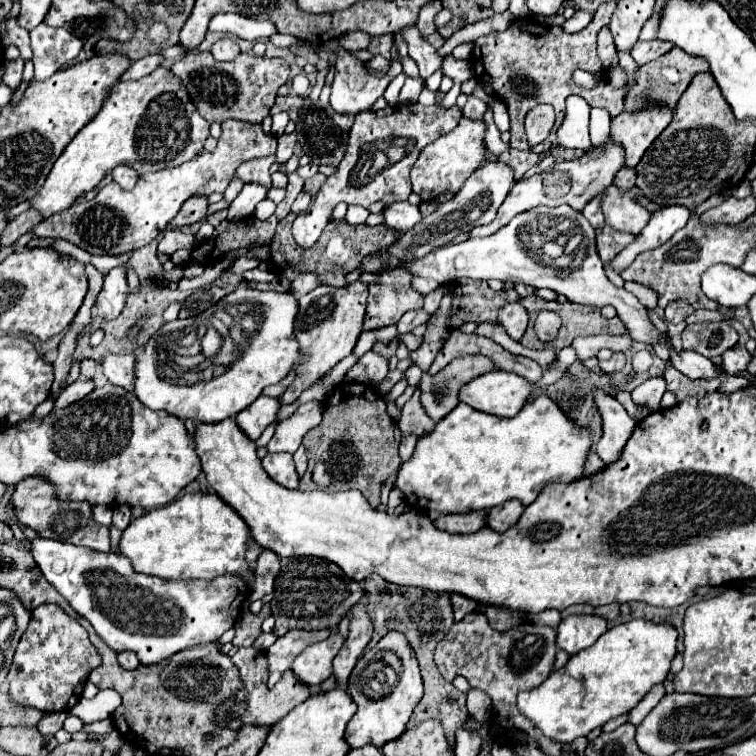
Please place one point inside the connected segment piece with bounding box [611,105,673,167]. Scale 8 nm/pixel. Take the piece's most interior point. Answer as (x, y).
(634, 132)

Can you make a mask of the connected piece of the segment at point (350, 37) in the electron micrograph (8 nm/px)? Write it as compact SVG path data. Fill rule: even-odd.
M355 31L355 33L347 33L347 35L339 37L339 43L347 51L363 51L371 43L371 35L369 33L363 33L363 31Z

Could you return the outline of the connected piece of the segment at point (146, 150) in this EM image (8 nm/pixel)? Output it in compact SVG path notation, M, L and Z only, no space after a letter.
M157 67L155 71L151 71L147 77L141 77L139 81L115 83L103 107L99 109L99 113L71 139L71 143L65 147L61 157L55 161L43 187L31 199L31 209L39 211L43 219L69 209L77 201L77 197L97 187L99 181L121 163L133 167L139 175L147 171L161 171L161 169L177 167L193 159L203 149L203 143L207 137L209 137L209 123L199 115L199 111L195 109L193 101L187 95L187 89L169 69Z

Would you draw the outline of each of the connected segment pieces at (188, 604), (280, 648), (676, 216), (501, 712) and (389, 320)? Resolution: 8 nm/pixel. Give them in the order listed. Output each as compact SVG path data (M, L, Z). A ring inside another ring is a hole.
M35 537L33 541L33 559L39 565L43 577L65 597L75 613L79 613L93 625L101 641L105 641L115 653L133 651L139 657L141 665L157 665L173 653L179 653L193 645L217 641L225 631L235 627L241 605L247 597L245 583L241 589L237 581L239 577L229 573L211 581L165 581L159 577L135 573L131 569L131 561L127 561L127 557L123 555L99 553L87 547L75 547L71 543L51 541L43 537Z
M331 629L323 631L289 631L283 637L279 637L269 649L267 649L267 661L269 661L269 679L267 685L273 687L281 675L291 669L295 657L309 645L319 643L331 635Z
M665 207L661 211L655 211L651 215L651 221L643 227L643 231L635 237L631 245L627 245L613 261L613 269L621 273L627 265L633 263L633 259L649 249L655 249L663 243L667 243L675 231L683 229L683 225L689 221L691 211L687 207Z
M469 613L459 623L453 623L447 635L435 647L435 665L449 683L453 683L455 675L461 675L469 681L471 687L487 693L493 703L493 721L499 729L509 733L527 733L539 747L535 725L519 713L515 701L519 691L535 689L547 679L547 675L551 675L557 653L555 637L555 629L531 623L521 623L507 633L495 633L489 627L485 615Z
M407 269L381 273L379 279L381 283L369 285L363 331L375 331L387 325L395 325L403 313L423 307L423 295L411 289L413 275Z

